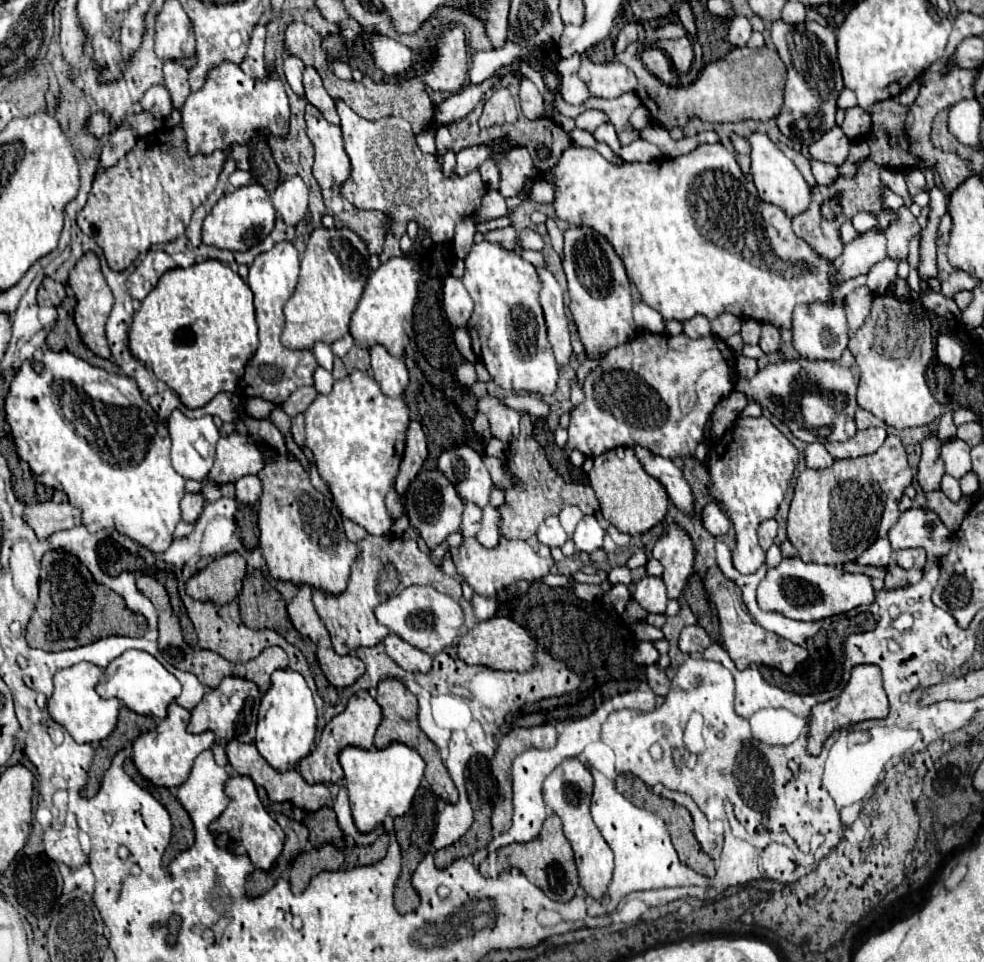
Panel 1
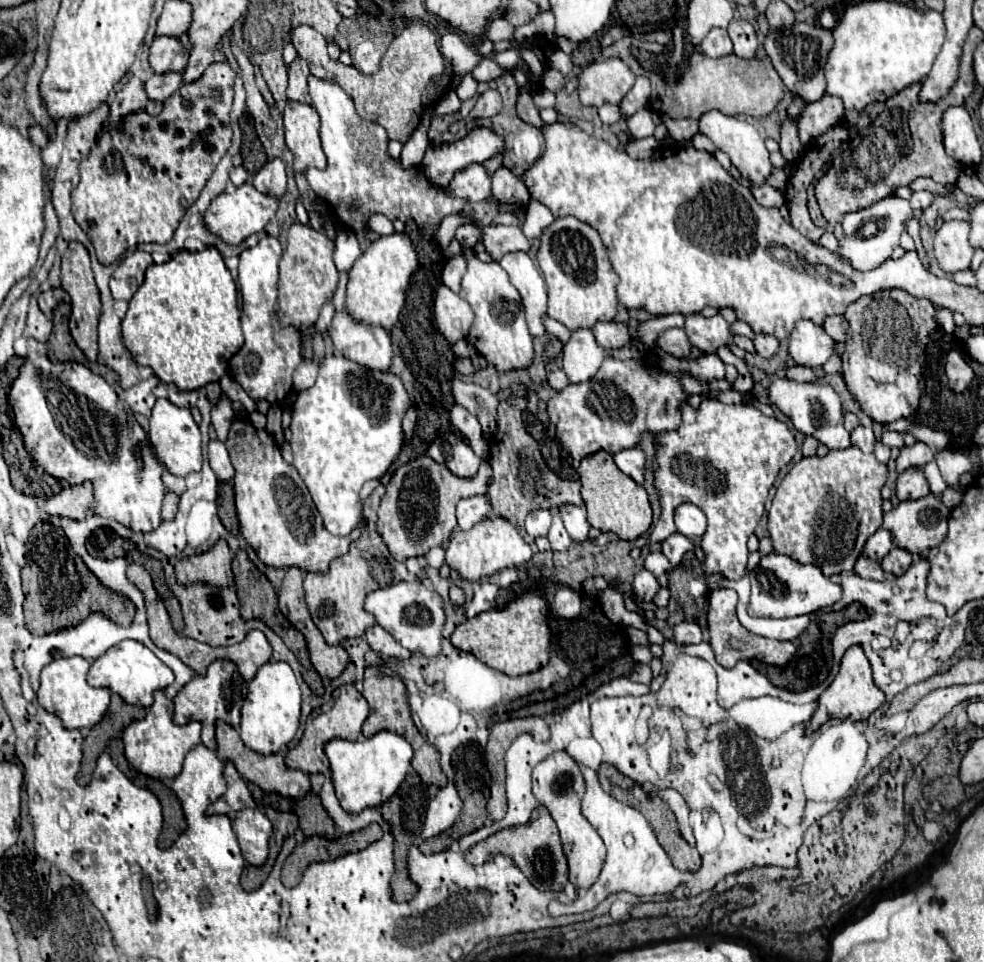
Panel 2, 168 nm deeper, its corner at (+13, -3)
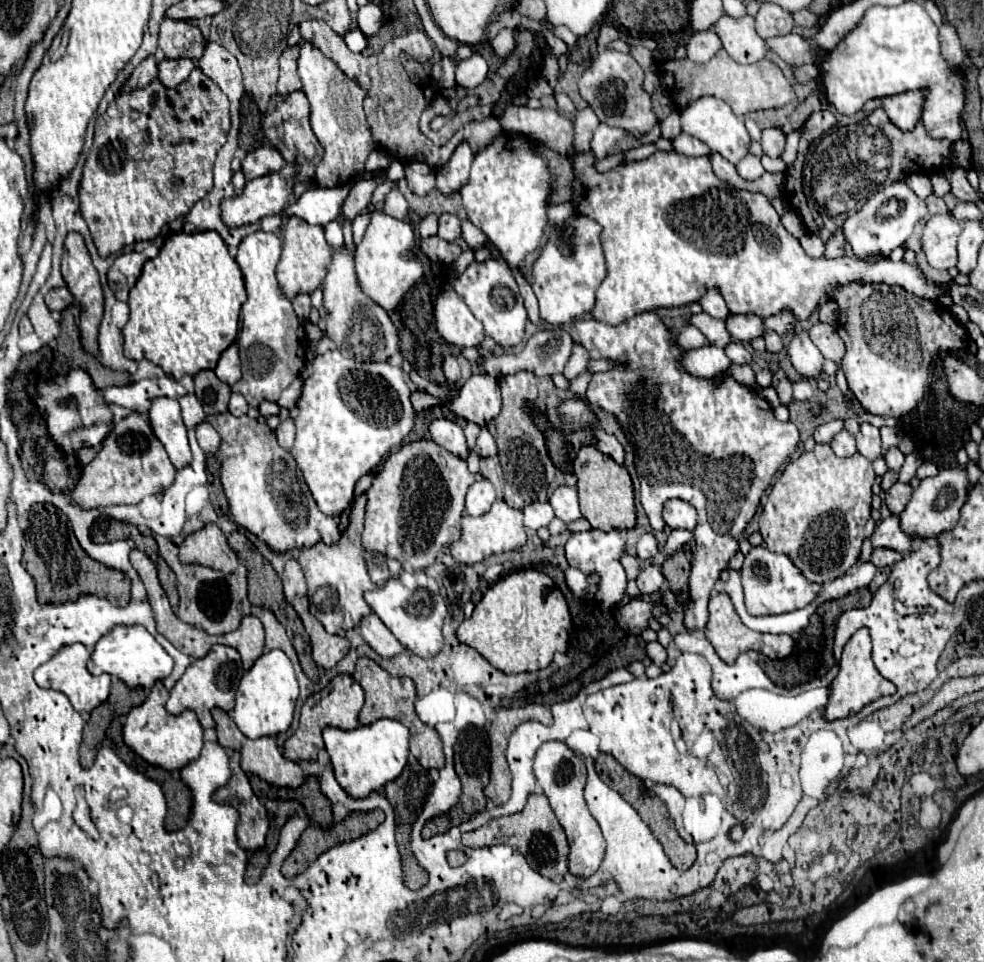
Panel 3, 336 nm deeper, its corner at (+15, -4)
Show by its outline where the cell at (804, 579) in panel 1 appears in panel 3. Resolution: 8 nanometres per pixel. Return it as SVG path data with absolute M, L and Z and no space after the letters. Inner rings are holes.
M765 546L751 548L745 556L745 564L741 568L741 580L745 588L745 606L751 616L765 616L765 614L785 614L799 608L805 608L817 598L813 584L797 570L785 554L769 552Z

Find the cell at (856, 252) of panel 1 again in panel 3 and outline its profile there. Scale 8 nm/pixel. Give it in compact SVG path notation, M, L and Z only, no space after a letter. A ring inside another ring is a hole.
M895 182L879 192L875 192L861 210L855 214L847 216L843 222L843 234L845 240L851 244L853 254L861 260L867 260L871 256L883 256L887 258L895 248L905 246L907 238L911 236L915 224L925 218L927 208L925 202L919 200L907 186L905 182Z

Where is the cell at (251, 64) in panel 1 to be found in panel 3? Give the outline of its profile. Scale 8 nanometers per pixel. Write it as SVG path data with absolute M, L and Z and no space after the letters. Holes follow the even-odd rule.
M195 68L189 78L185 82L181 82L177 88L163 88L159 84L159 80L153 80L147 88L143 90L135 90L135 92L121 92L107 108L107 112L103 116L97 118L97 124L95 124L95 138L93 138L93 146L91 146L91 152L87 156L87 162L83 166L83 176L81 176L81 186L79 186L79 200L81 200L81 216L85 218L87 226L89 226L89 232L93 236L93 242L97 246L97 252L101 258L107 258L115 252L119 252L121 248L133 244L133 242L143 242L143 240L155 240L161 232L161 228L169 222L173 222L175 218L179 216L185 216L195 202L199 202L211 188L213 188L213 162L215 162L215 156L219 152L219 148L227 142L227 134L229 134L229 126L231 126L231 118L229 118L229 100L227 96L219 90L219 86L207 78L203 74L201 68Z

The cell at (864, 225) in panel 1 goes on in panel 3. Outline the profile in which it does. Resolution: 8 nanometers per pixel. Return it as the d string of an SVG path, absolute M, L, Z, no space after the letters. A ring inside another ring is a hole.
M835 232L831 236L831 240L827 242L827 250L825 250L825 256L827 258L835 258L835 256L841 256L845 252L845 238L843 238L843 232Z

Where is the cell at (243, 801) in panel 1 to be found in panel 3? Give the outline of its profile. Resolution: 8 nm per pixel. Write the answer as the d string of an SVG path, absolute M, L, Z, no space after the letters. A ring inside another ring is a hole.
M229 750L231 760L231 780L227 786L215 792L215 802L229 804L239 810L239 824L237 824L237 842L243 850L261 850L265 846L265 834L269 830L269 816L267 810L259 804L257 796L253 794L245 772L239 768L239 754Z

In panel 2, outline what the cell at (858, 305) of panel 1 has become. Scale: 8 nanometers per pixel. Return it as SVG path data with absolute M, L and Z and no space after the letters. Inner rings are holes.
M833 315L833 317L827 317L827 321L823 323L823 329L835 341L843 341L847 333L847 321L843 315Z

